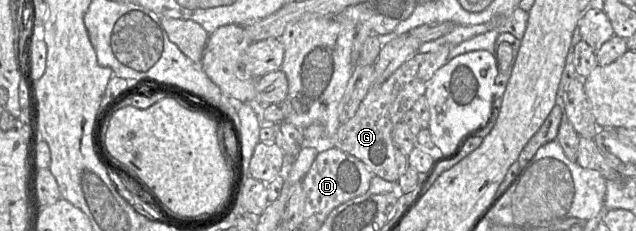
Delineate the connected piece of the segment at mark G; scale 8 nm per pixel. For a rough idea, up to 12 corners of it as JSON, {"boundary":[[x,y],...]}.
{"boundary":[[451,47],[416,53],[370,88],[339,126],[334,147],[376,176],[409,165],[392,131]]}

